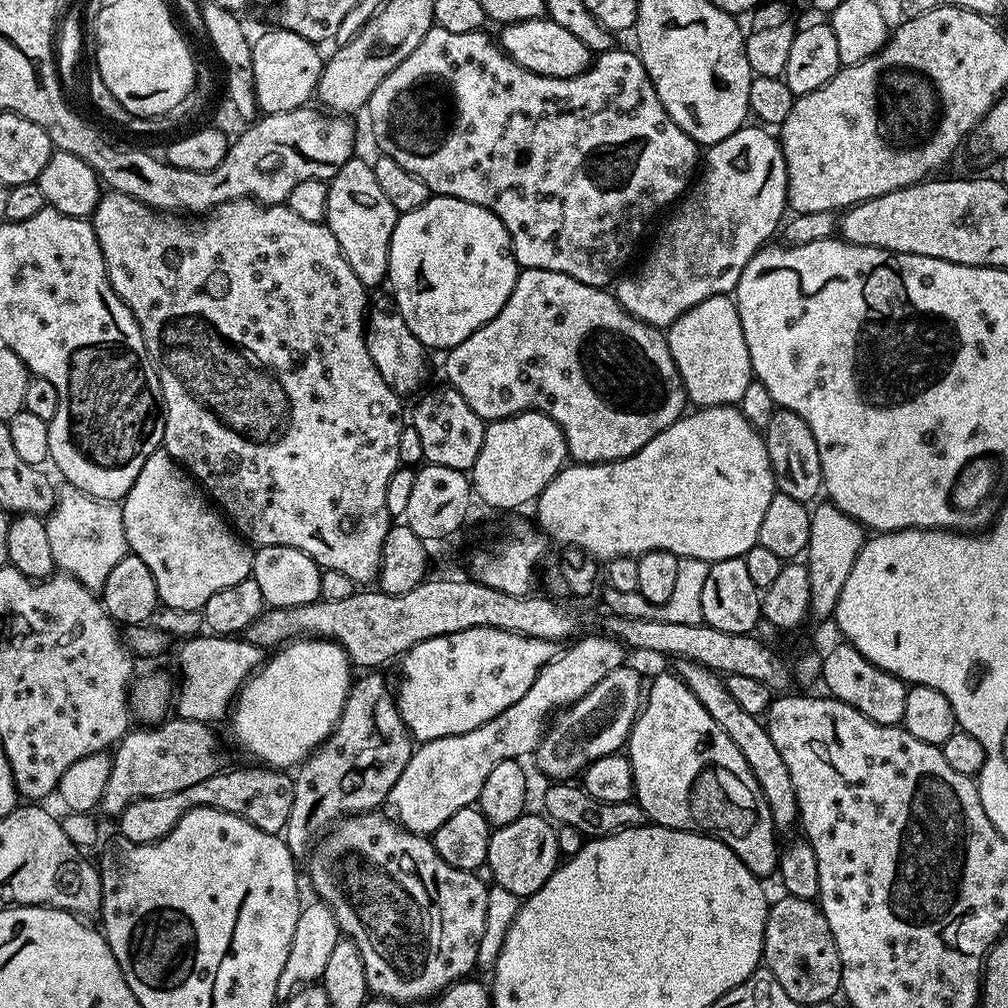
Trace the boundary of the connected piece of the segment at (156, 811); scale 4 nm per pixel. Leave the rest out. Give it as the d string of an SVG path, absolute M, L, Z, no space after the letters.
M229 767L227 770L221 770L210 778L206 778L206 782L197 782L195 786L186 786L186 790L177 790L175 794L162 794L158 798L142 798L138 802L130 802L130 806L126 806L126 810L122 810L122 814L118 818L119 835L135 844L149 844L170 834L170 830L174 830L174 826L178 826L181 818L190 814L190 810L195 808L222 810L235 816L241 816L246 822L258 826L258 830L283 833L286 822L290 818L290 806L294 806L294 779L287 771L278 768L252 767L256 768L230 769L231 767Z

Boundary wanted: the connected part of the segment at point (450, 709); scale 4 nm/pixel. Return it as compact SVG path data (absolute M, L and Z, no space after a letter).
M471 628L418 642L418 646L405 652L399 661L400 685L394 688L396 705L402 722L408 728L408 735L413 741L423 742L477 729L518 702L538 678L539 671L557 653L558 644L555 640L519 636L493 628Z

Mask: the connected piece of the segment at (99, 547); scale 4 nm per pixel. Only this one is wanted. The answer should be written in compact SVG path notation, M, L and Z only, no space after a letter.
M71 486L59 489L56 504L46 516L46 535L50 537L50 550L57 569L93 590L104 587L110 570L114 570L114 566L118 566L130 552L123 507Z

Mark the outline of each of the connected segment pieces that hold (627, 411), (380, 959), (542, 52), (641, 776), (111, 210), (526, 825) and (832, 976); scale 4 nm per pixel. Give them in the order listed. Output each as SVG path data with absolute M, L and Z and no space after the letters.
M523 269L517 275L510 298L506 298L506 306L502 306L502 310L498 310L498 314L493 320L486 322L478 330L474 330L474 334L470 334L470 338L466 338L466 342L447 349L445 356L448 356L444 360L444 372L448 375L447 383L454 390L458 390L458 394L462 394L462 398L466 398L466 402L470 402L470 410L474 410L474 414L478 414L478 418L491 422L516 416L520 412L546 414L550 418L554 418L554 422L558 422L558 426L566 438L569 457L578 464L613 464L615 460L626 458L630 454L642 450L642 446L646 446L646 442L650 442L650 438L662 434L662 430L666 430L666 426L679 420L686 412L682 378L678 374L678 366L674 366L674 358L670 354L670 346L665 333L630 315L617 302L611 291L583 284L566 274L558 274L554 270Z
M380 810L361 812L358 816L346 816L339 821L313 847L310 859L307 861L307 863L309 862L308 876L312 879L312 888L316 891L315 895L325 904L328 904L330 910L334 910L334 918L338 918L341 933L347 939L352 940L358 954L362 954L369 993L381 1000L392 1000L397 1006L404 1006L404 1004L414 1000L428 1002L439 996L444 989L449 988L456 981L465 979L471 973L468 971L477 967L478 942L482 942L482 930L486 926L486 898L488 897L489 885L487 883L483 884L476 872L458 870L454 866L450 866L450 862L446 862L440 857L438 850L432 845L428 836L420 836L416 832L406 830L395 819L389 818L387 820L382 813L383 811Z
M541 18L538 20L523 20L513 24L505 24L499 29L498 43L511 60L518 62L526 70L534 74L542 74L550 78L574 78L592 67L593 52L582 41L570 34L558 22Z
M668 672L654 677L649 688L647 685L642 707L628 735L626 755L634 772L635 803L640 805L651 823L659 824L661 828L672 828L676 832L714 833L717 840L730 846L730 850L746 862L755 876L767 878L778 868L778 829L772 823L770 806L748 768L746 758L742 758L742 750L738 750L738 746L730 742L726 730L706 714L706 706L694 698L684 681Z
M111 190L105 191L101 195L100 201L96 203L96 208L90 217L92 229L98 238L98 246L102 250L102 258L106 262L110 282L117 294L122 298L122 302L134 314L137 322L140 323L142 338L146 342L146 350L150 354L153 366L156 367L158 382L162 386L162 398L164 399L163 451L170 453L177 464L187 469L199 481L205 493L215 501L219 511L231 521L235 531L245 541L253 542L252 540L257 540L255 543L260 546L266 544L270 546L294 546L306 553L314 563L319 564L321 569L338 570L342 574L347 574L351 580L355 580L357 585L360 586L371 585L368 583L371 580L373 583L380 575L382 542L386 542L386 534L390 527L390 517L386 510L386 486L389 484L392 475L396 473L396 469L401 467L400 459L398 458L398 438L402 427L402 421L400 421L400 402L402 400L383 381L382 375L378 372L378 367L374 364L374 359L371 358L370 350L368 349L366 309L369 307L370 296L364 287L364 283L358 278L358 274L354 274L354 270L350 270L350 262L346 262L346 258L338 246L338 238L334 238L334 234L329 230L327 223L306 222L299 214L294 214L294 210L290 210L287 203L267 205L255 200L231 200L212 209L211 212L207 213L206 218L193 219L196 220L193 224L188 220L191 219L177 218L172 214L157 212L156 209L147 208L145 204L130 198L126 194Z
M543 815L519 816L501 828L493 828L490 846L488 847L487 871L492 871L495 887L510 890L510 894L527 898L533 896L542 886L546 886L546 878L554 874L561 863L560 840L556 837L557 829L551 820Z
M787 894L781 897L781 900L777 904L775 901L768 910L768 921L764 931L763 963L772 971L774 978L782 982L782 990L786 990L790 998L794 998L797 1006L820 1004L840 992L840 959L834 934L830 934L830 926L826 918L813 901L799 900Z

